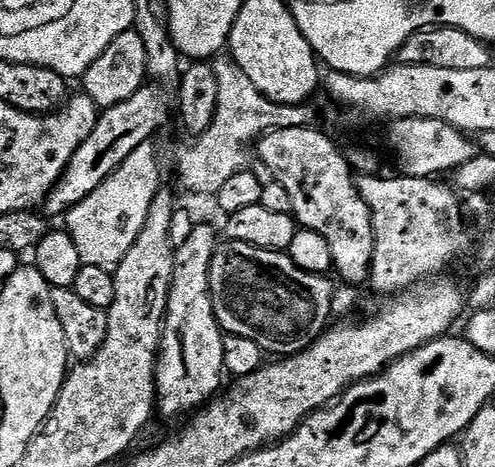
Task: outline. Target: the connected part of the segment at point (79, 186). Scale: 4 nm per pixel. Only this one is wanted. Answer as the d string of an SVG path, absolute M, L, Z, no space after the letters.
M146 85L139 88L127 101L104 108L100 112L91 137L87 137L87 141L83 141L83 145L75 149L75 157L71 157L61 180L46 196L43 204L46 216L64 216L72 207L79 205L83 197L91 197L91 193L95 193L95 189L99 189L99 185L103 185L109 174L119 165L123 165L123 161L127 161L127 157L131 157L135 149L146 146L152 140L149 138L160 129L169 113L164 94L166 92L160 86Z

